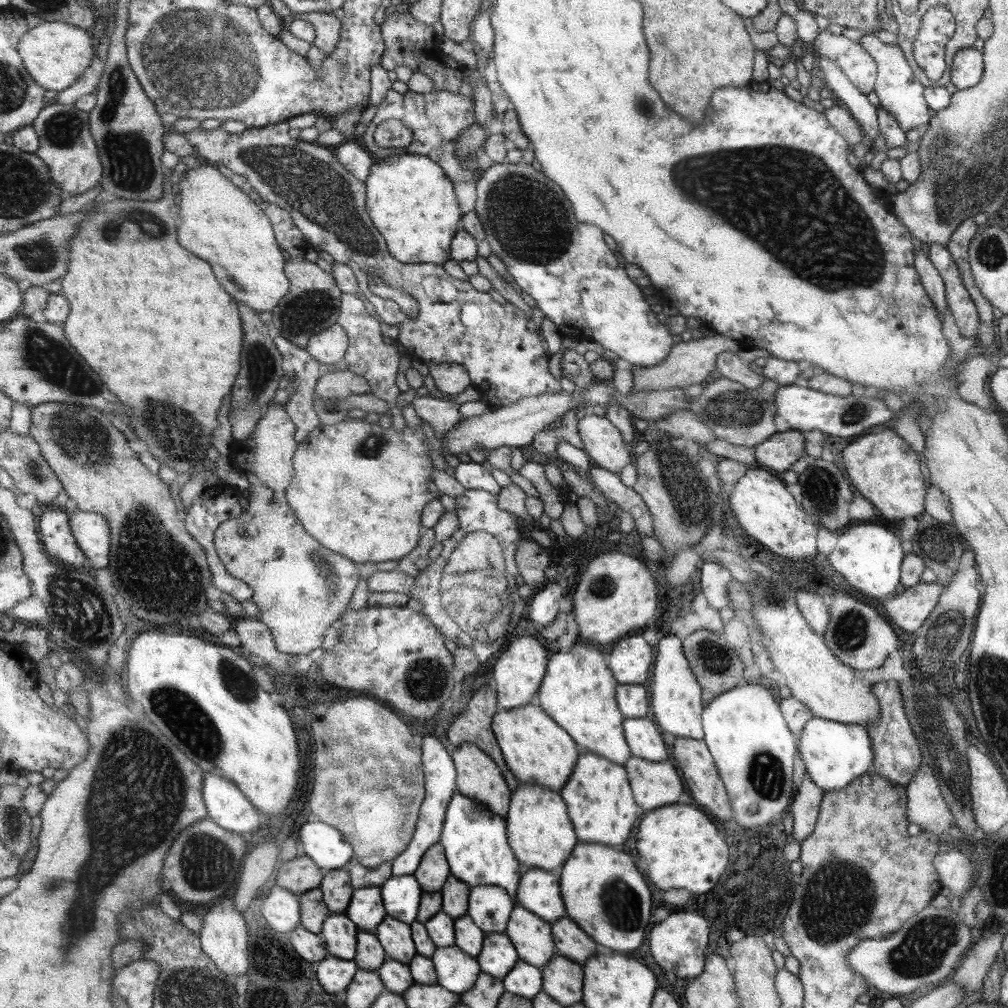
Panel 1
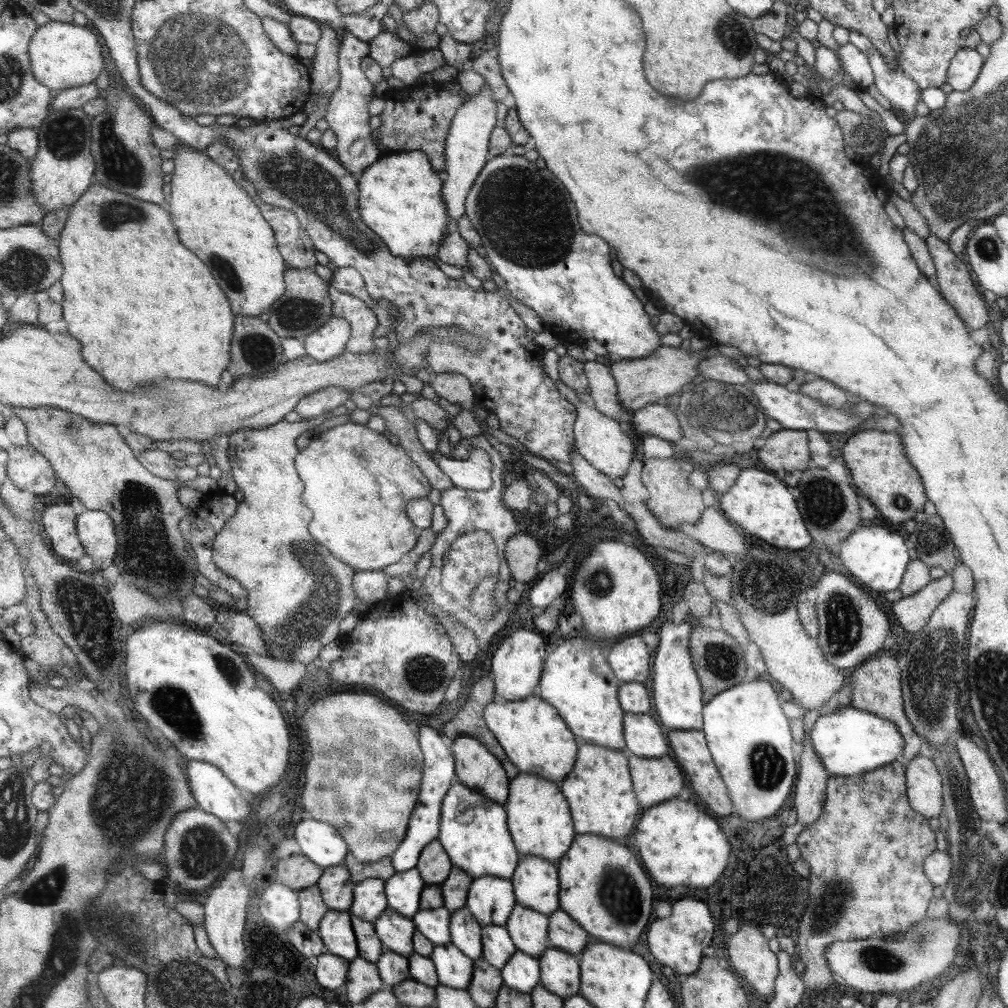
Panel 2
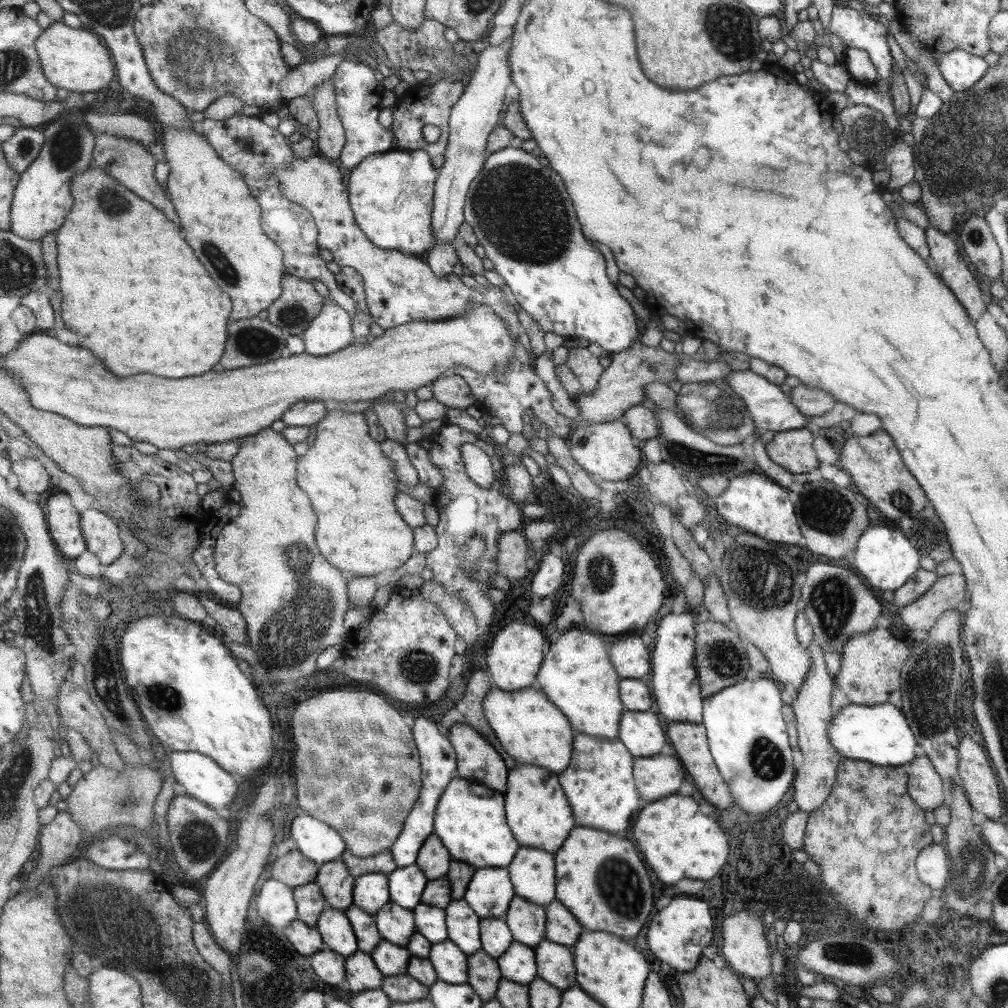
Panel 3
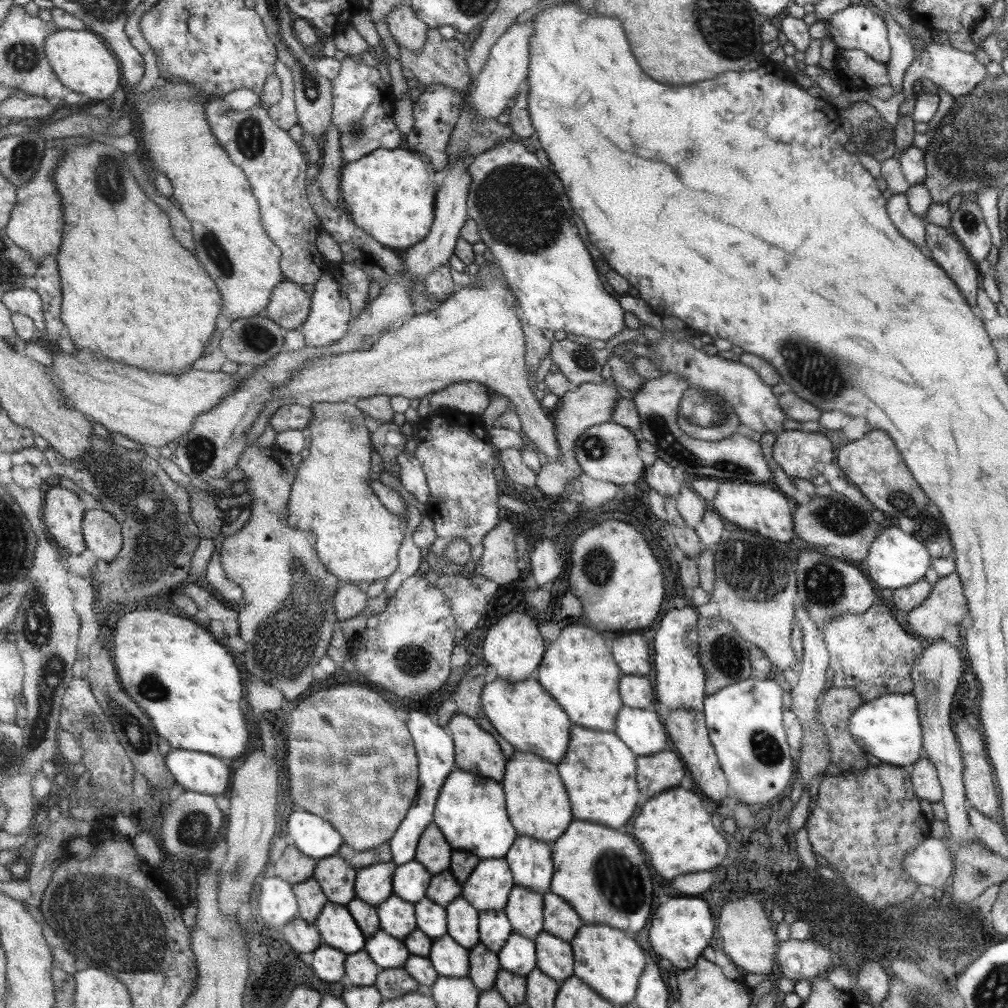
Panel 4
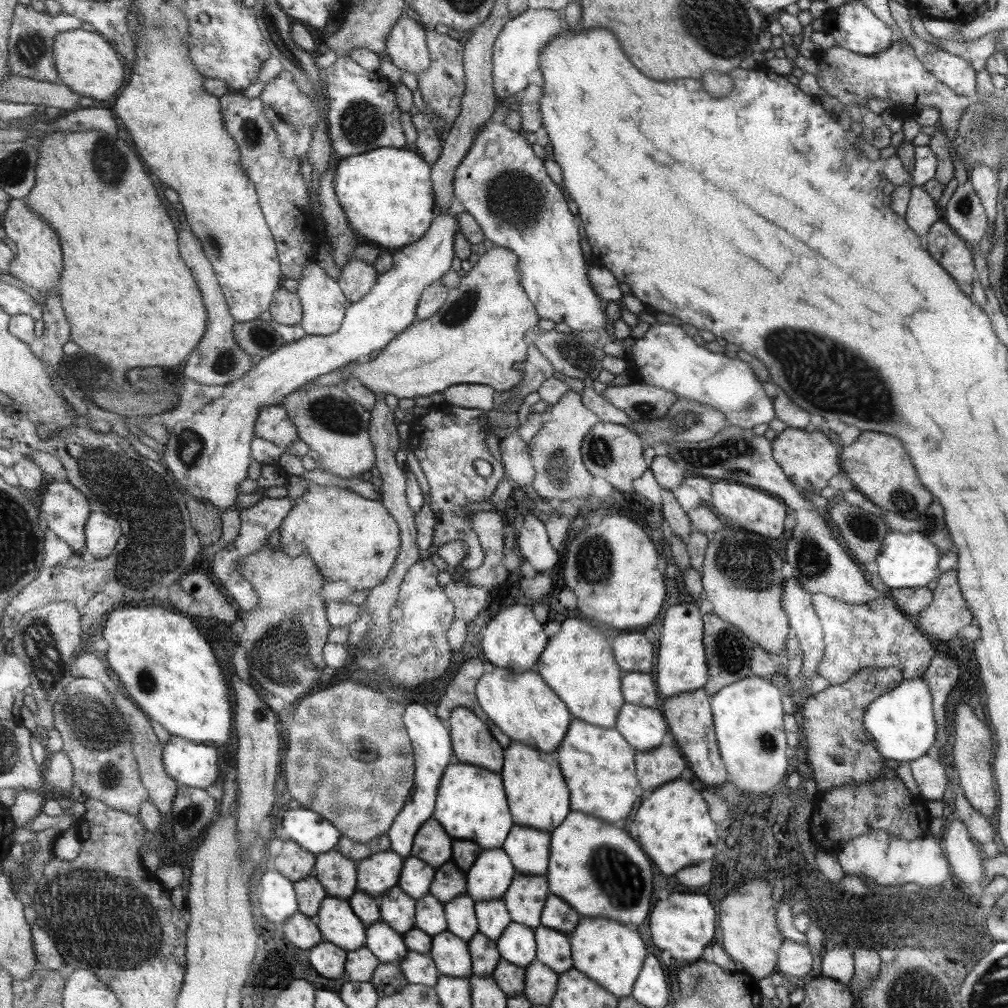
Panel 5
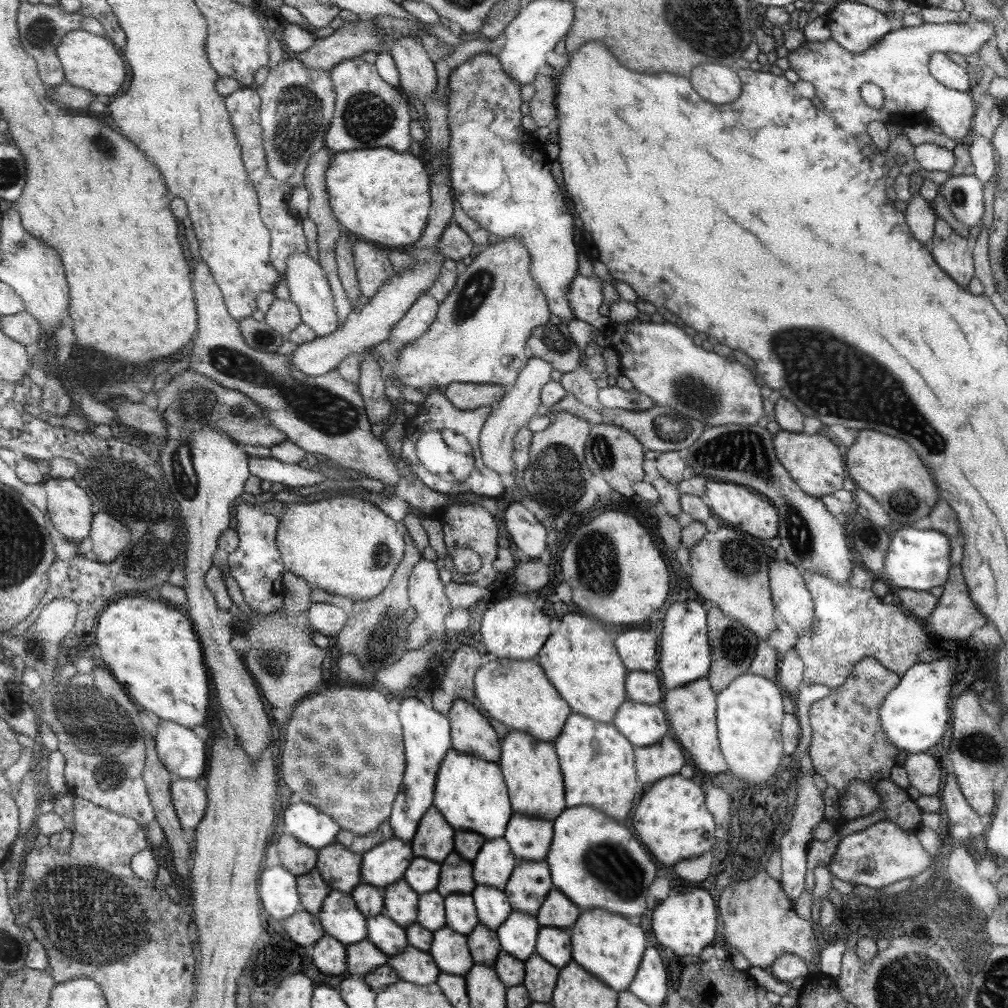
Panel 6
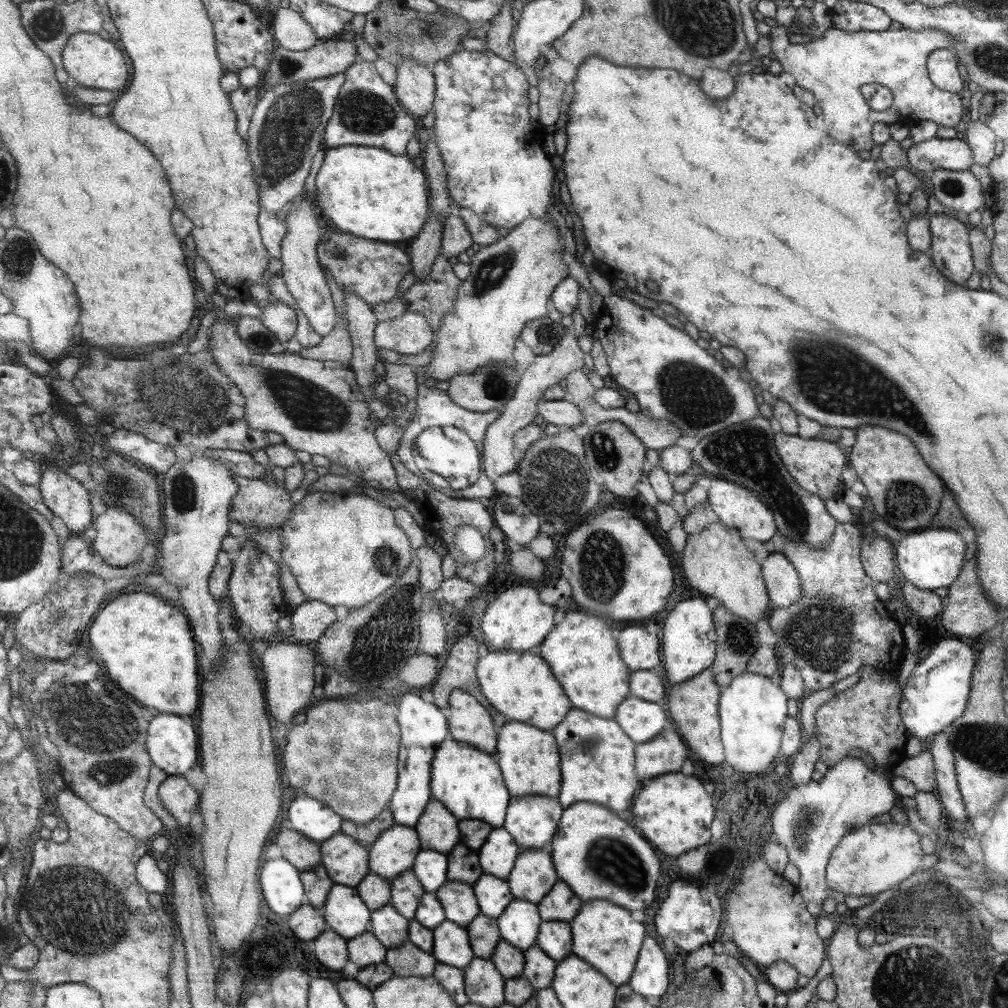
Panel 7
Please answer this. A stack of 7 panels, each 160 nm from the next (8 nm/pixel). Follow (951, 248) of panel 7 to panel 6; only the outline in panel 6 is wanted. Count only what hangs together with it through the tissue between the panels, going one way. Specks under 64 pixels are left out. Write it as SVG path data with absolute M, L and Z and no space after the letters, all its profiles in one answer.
M936 217L934 233L926 247L932 254L935 265L949 274L962 288L969 286L974 266L965 238L961 238L944 220Z

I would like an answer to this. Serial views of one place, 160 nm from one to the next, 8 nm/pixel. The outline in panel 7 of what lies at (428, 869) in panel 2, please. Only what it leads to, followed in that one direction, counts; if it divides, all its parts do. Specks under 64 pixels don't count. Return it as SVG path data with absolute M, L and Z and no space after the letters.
M435 798L427 805L416 829L422 840L422 848L450 853L462 840L460 818Z

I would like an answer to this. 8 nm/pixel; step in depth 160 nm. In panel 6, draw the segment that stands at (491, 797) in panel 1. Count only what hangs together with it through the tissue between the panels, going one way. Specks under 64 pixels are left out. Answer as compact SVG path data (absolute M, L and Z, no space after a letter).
M457 699L448 714L452 724L452 746L459 752L497 763L499 740L491 723L468 700Z

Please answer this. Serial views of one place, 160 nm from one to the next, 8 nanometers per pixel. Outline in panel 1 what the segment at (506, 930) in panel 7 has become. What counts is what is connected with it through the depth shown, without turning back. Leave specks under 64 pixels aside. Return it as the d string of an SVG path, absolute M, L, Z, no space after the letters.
M519 960L519 964L514 965L515 972L511 972L511 976L502 978L505 992L533 999L542 990L542 971L535 968L535 965L527 964L524 960Z

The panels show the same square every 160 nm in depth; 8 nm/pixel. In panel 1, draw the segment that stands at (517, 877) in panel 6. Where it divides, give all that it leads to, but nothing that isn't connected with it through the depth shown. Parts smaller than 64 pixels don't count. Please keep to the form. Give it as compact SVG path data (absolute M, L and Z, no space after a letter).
M514 905L505 933L517 949L518 959L535 965L535 968L540 970L555 952L549 923L543 922L542 917L535 916L522 905Z

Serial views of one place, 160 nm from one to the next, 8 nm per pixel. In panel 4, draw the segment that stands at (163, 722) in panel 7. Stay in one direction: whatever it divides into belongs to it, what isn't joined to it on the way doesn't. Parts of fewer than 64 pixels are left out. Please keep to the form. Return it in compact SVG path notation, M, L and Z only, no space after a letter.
M170 749L166 765L187 791L225 795L231 784L231 767L221 757L187 749Z

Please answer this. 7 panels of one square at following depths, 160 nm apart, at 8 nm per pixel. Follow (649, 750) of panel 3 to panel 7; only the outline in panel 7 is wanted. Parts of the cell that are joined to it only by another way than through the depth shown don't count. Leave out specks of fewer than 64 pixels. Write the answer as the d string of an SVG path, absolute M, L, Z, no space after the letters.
M633 695L618 704L613 716L623 732L633 742L647 742L659 735L667 718L654 701L641 700Z

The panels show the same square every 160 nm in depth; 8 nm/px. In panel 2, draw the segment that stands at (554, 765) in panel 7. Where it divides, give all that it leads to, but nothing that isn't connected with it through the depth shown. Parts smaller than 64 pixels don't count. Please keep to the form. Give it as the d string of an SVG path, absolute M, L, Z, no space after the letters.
M519 773L510 782L510 796L503 804L510 837L519 855L540 856L555 862L562 858L574 840L570 810L556 783L527 773Z

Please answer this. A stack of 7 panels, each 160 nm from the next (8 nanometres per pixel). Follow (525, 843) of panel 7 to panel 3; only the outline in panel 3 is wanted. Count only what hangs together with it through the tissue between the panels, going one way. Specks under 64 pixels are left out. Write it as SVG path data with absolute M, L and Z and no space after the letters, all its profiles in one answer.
M520 846L507 867L515 895L541 906L553 902L557 890L554 853Z

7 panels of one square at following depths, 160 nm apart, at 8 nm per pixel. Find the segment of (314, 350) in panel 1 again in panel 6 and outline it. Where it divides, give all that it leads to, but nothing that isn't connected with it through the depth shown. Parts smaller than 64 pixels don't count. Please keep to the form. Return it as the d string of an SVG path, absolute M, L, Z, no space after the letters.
M295 254L288 262L287 272L283 278L288 285L290 299L298 304L302 312L302 322L304 326L309 326L317 332L319 337L328 337L339 329L340 320L335 302L334 292L326 270L319 262L315 262L309 254Z

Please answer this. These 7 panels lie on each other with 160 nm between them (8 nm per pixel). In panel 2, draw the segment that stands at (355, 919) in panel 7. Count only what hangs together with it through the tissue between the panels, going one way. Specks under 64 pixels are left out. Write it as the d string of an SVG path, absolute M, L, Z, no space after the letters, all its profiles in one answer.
M329 910L320 924L320 933L329 953L353 961L360 956L358 937L351 911Z

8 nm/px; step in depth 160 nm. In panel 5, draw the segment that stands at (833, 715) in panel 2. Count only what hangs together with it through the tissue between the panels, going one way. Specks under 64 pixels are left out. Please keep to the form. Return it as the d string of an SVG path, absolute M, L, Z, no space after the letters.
M923 676L902 679L895 688L871 702L863 715L867 740L885 759L897 762L909 762L926 754L935 744L935 721L933 697Z

